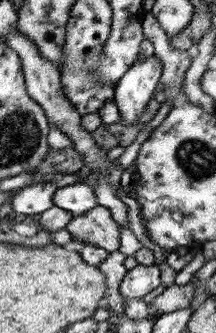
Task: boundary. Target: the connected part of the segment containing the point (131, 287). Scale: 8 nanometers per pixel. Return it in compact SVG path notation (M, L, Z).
M156 264L152 266L137 265L133 270L129 270L125 274L125 277L123 277L119 285L119 290L122 298L126 302L134 298L143 298L161 284L161 271L159 266L156 266Z

